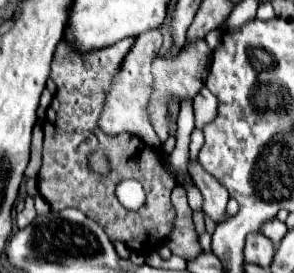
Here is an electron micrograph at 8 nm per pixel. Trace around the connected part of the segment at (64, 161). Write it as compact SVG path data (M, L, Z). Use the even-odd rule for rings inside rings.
M122 39L114 45L110 45L108 49L100 49L100 51L90 51L90 53L78 53L74 51L66 41L60 41L60 45L56 47L54 59L52 59L52 71L50 77L54 79L58 91L50 103L50 107L46 109L46 121L44 121L44 151L42 151L42 169L38 173L38 191L40 195L48 201L52 211L60 211L60 209L68 209L74 207L78 211L82 211L86 217L98 221L102 225L102 229L106 231L106 235L110 237L112 243L122 241L128 249L138 251L138 253L150 253L154 247L162 245L162 241L166 241L172 233L174 227L174 219L176 219L176 211L170 203L170 191L176 187L174 179L164 171L162 167L162 157L158 149L150 149L146 147L140 137L134 135L118 135L118 137L110 137L106 133L102 133L96 127L98 121L98 113L102 109L102 101L104 101L104 93L114 77L114 73L118 71L118 65L122 63L122 57L128 53L130 45L134 39ZM94 147L102 147L108 151L110 157L110 173L106 177L94 175L88 169L88 153ZM124 179L136 179L142 183L144 191L148 193L148 201L144 207L140 207L138 211L128 211L126 207L120 205L118 197L116 197L116 185Z

